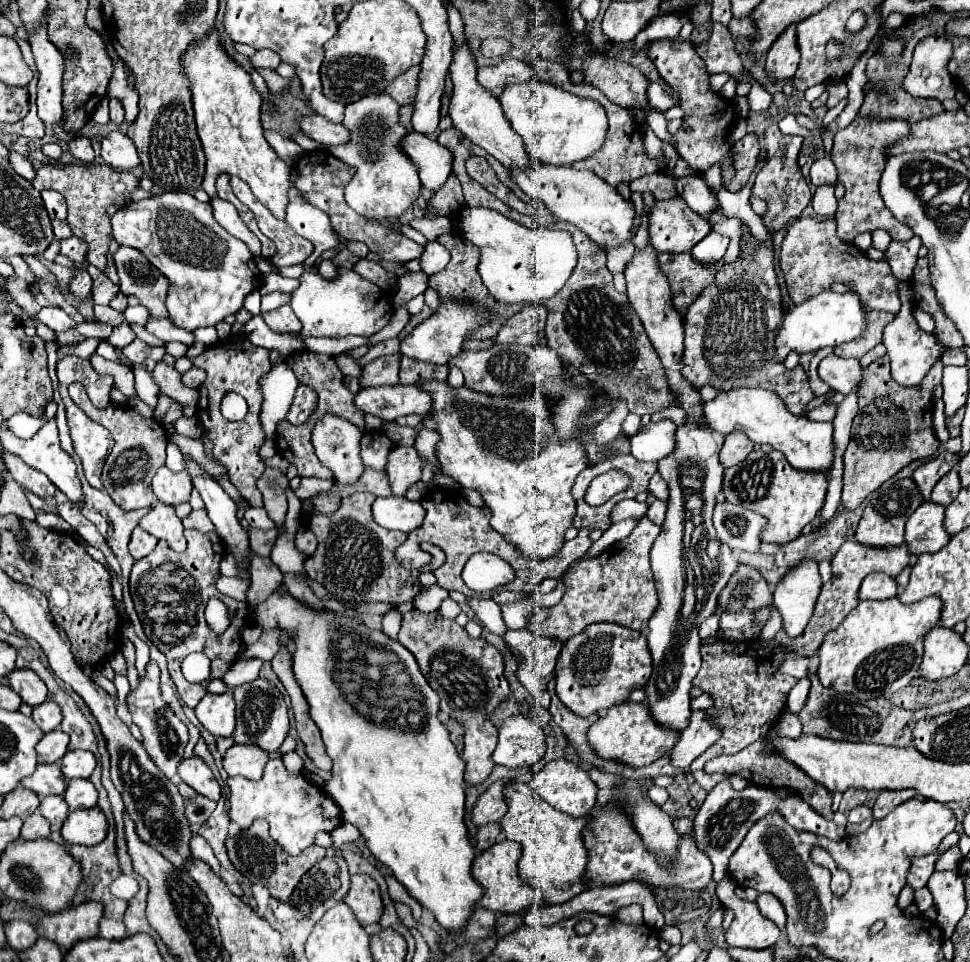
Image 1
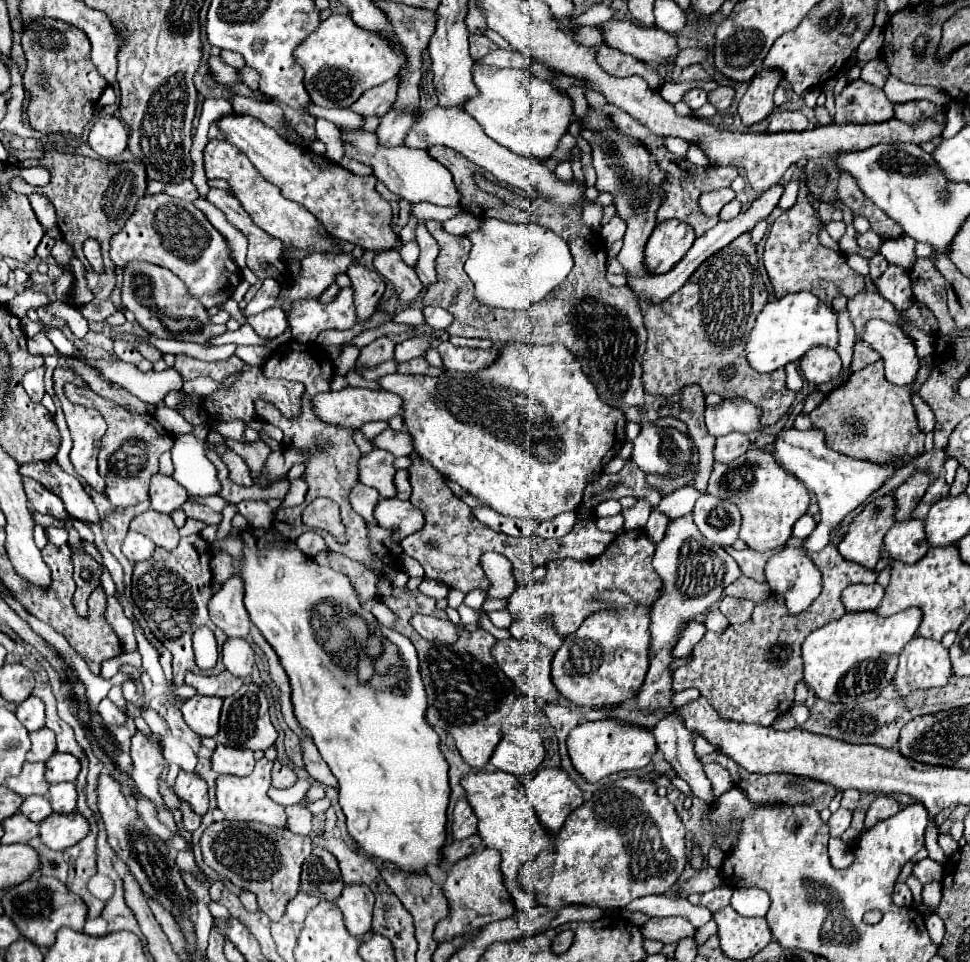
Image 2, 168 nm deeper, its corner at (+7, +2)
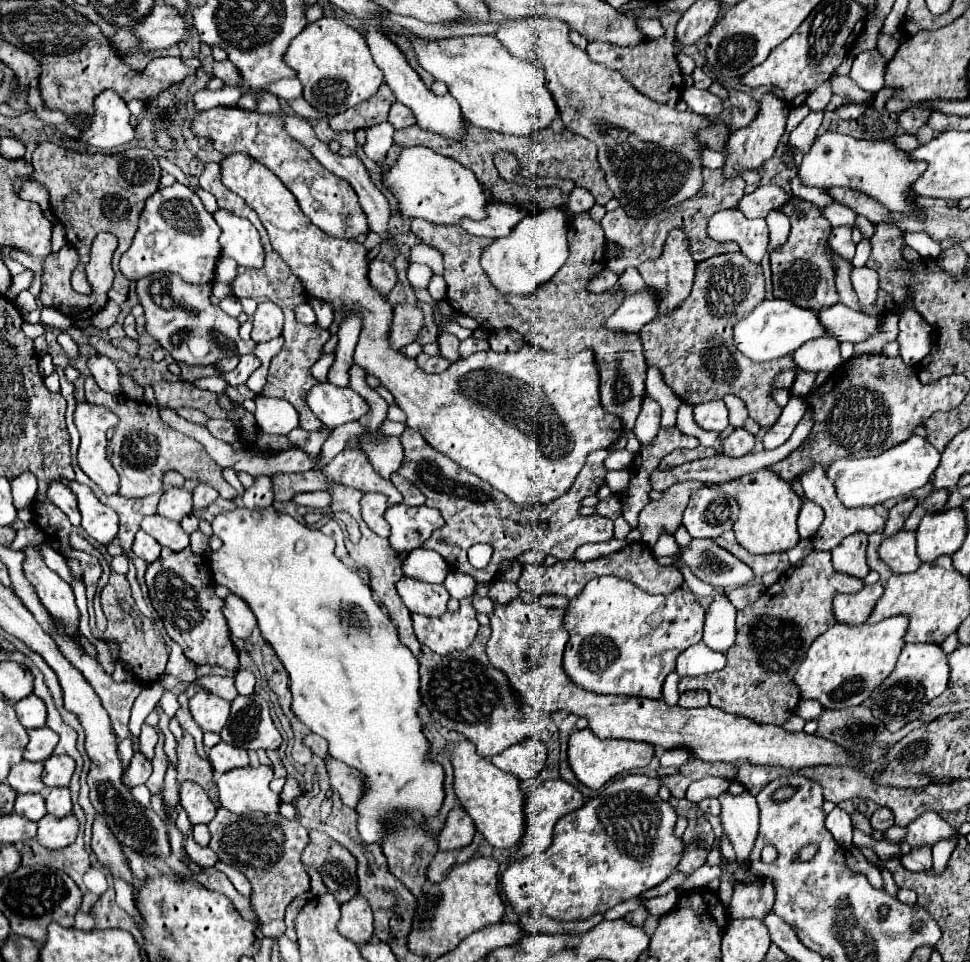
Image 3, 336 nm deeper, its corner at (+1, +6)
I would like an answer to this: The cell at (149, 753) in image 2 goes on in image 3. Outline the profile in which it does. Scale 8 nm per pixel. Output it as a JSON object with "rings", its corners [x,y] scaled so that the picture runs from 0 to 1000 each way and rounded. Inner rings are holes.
{"rings":[[[141,782],[137,788],[135,788],[135,794],[133,798],[129,800],[129,807],[127,807],[127,813],[131,817],[137,817],[137,815],[147,815],[158,802],[158,796],[156,796],[156,790],[147,784],[147,782]]]}

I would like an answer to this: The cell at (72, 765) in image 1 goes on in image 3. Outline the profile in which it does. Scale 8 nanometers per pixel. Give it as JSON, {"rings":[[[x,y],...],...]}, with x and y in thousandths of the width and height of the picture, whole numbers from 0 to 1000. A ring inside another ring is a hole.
{"rings":[[[55,784],[53,788],[46,790],[46,800],[44,800],[44,813],[51,819],[57,817],[71,817],[73,807],[77,802],[77,790],[67,786],[59,786]]]}

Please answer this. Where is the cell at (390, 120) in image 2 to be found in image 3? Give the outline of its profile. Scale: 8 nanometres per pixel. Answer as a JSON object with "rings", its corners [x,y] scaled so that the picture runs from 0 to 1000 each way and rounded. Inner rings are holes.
{"rings":[[[397,127],[397,129],[389,129],[389,131],[382,131],[378,135],[378,148],[374,152],[376,160],[385,166],[385,168],[393,168],[399,160],[399,156],[403,154],[405,150],[405,129],[403,127]]]}

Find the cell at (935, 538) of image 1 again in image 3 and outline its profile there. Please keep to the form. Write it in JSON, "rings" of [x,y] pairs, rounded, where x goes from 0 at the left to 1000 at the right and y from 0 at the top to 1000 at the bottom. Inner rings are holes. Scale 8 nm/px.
{"rings":[[[927,551],[925,555],[910,559],[906,578],[910,584],[919,588],[923,597],[941,595],[949,588],[949,580],[945,580],[945,559],[943,551]]]}

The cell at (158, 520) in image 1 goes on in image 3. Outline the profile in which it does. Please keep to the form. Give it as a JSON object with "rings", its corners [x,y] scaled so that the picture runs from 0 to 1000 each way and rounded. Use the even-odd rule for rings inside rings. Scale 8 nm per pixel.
{"rings":[[[164,534],[149,536],[145,543],[145,551],[149,551],[154,557],[158,557],[166,568],[176,570],[180,574],[195,568],[195,555],[191,555],[187,545],[178,543],[174,538],[168,538]]]}

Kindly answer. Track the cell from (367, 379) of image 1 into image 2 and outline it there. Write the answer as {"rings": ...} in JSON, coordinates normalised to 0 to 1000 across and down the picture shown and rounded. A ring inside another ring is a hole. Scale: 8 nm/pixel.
{"rings":[[[399,349],[389,351],[382,358],[378,358],[376,362],[372,362],[372,370],[370,370],[368,378],[385,383],[393,376],[399,376],[405,372],[405,362],[407,362],[407,356],[403,351],[399,351]]]}

